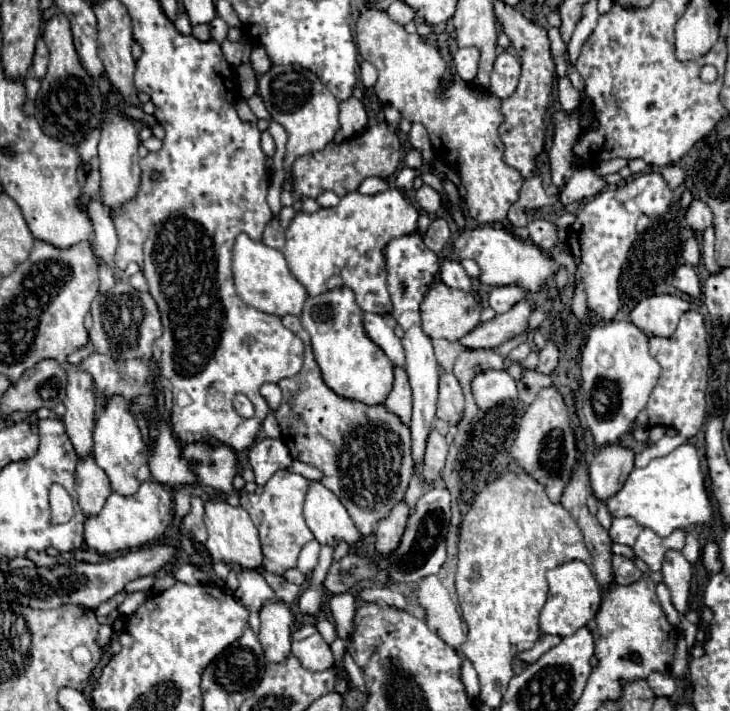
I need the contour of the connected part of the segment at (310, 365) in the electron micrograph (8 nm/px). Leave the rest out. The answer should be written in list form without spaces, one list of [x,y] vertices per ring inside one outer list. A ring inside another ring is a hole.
[[[285,315],[281,319],[281,323],[291,333],[295,333],[305,345],[305,359],[303,359],[303,367],[301,367],[299,375],[279,381],[279,387],[283,391],[283,401],[281,401],[279,409],[275,411],[275,419],[281,427],[281,437],[283,437],[293,459],[303,461],[311,467],[317,467],[323,473],[321,483],[341,499],[341,503],[347,507],[347,511],[349,511],[355,527],[359,529],[359,533],[371,535],[373,527],[379,521],[387,519],[389,513],[393,511],[393,507],[399,501],[403,501],[405,491],[409,487],[409,481],[413,475],[409,427],[403,427],[403,423],[399,423],[399,419],[395,419],[395,415],[391,415],[383,405],[367,407],[365,403],[351,403],[349,399],[339,399],[339,395],[335,395],[323,383],[323,379],[319,375],[319,367],[313,359],[309,335],[303,329],[299,317]]]

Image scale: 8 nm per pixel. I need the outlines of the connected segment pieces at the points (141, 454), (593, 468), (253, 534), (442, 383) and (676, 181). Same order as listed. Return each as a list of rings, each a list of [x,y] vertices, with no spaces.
[[[111,397],[103,409],[103,413],[97,419],[95,431],[93,431],[93,459],[95,463],[107,473],[111,491],[119,495],[133,495],[143,481],[149,479],[149,467],[147,467],[147,449],[143,445],[143,435],[135,423],[135,417],[131,415],[129,405],[123,397]]]
[[[621,445],[603,447],[589,461],[589,481],[595,499],[607,503],[633,471],[633,451]]]
[[[211,499],[205,503],[205,525],[209,531],[209,539],[205,543],[213,561],[223,563],[239,563],[241,569],[259,569],[263,563],[261,543],[255,525],[251,523],[247,511],[243,507],[231,507],[225,501]]]
[[[443,371],[439,377],[439,399],[437,417],[449,425],[457,425],[463,413],[463,391],[453,373]]]
[[[667,165],[667,167],[661,169],[661,173],[667,179],[671,189],[677,189],[683,183],[683,179],[685,179],[685,169],[679,167],[679,165]]]

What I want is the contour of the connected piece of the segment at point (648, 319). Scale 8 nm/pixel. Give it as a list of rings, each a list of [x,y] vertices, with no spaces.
[[[653,295],[639,301],[629,319],[649,337],[667,337],[675,333],[679,319],[687,311],[689,303],[677,295]]]

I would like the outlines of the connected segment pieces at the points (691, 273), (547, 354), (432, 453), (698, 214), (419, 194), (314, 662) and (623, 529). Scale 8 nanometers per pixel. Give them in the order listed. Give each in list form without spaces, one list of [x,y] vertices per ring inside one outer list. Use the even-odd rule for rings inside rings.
[[[681,265],[681,267],[677,267],[675,277],[673,277],[673,285],[675,285],[679,291],[691,295],[691,297],[699,297],[699,295],[701,295],[699,275],[697,275],[697,271],[695,271],[691,265]]]
[[[549,339],[547,345],[545,345],[545,349],[539,351],[539,365],[537,365],[537,371],[549,375],[549,373],[557,367],[557,363],[559,363],[559,355],[561,355],[561,353],[559,353],[557,343]]]
[[[433,429],[427,439],[427,451],[425,451],[425,465],[423,465],[425,483],[433,483],[439,479],[439,475],[445,467],[447,449],[449,449],[449,445],[445,443],[445,437]]]
[[[693,199],[687,213],[685,213],[685,219],[687,223],[697,231],[697,233],[703,233],[707,227],[713,225],[713,213],[711,209],[707,207],[707,203],[703,203],[701,199]]]
[[[423,185],[421,189],[415,191],[415,201],[427,213],[435,213],[441,207],[441,195],[435,189],[431,189],[429,185]]]
[[[313,633],[303,641],[293,641],[291,651],[307,671],[325,671],[335,665],[331,649],[319,633]]]
[[[613,517],[613,525],[609,529],[609,535],[615,543],[623,543],[623,545],[633,545],[639,531],[643,527],[639,523],[635,523],[635,519],[631,517]]]

